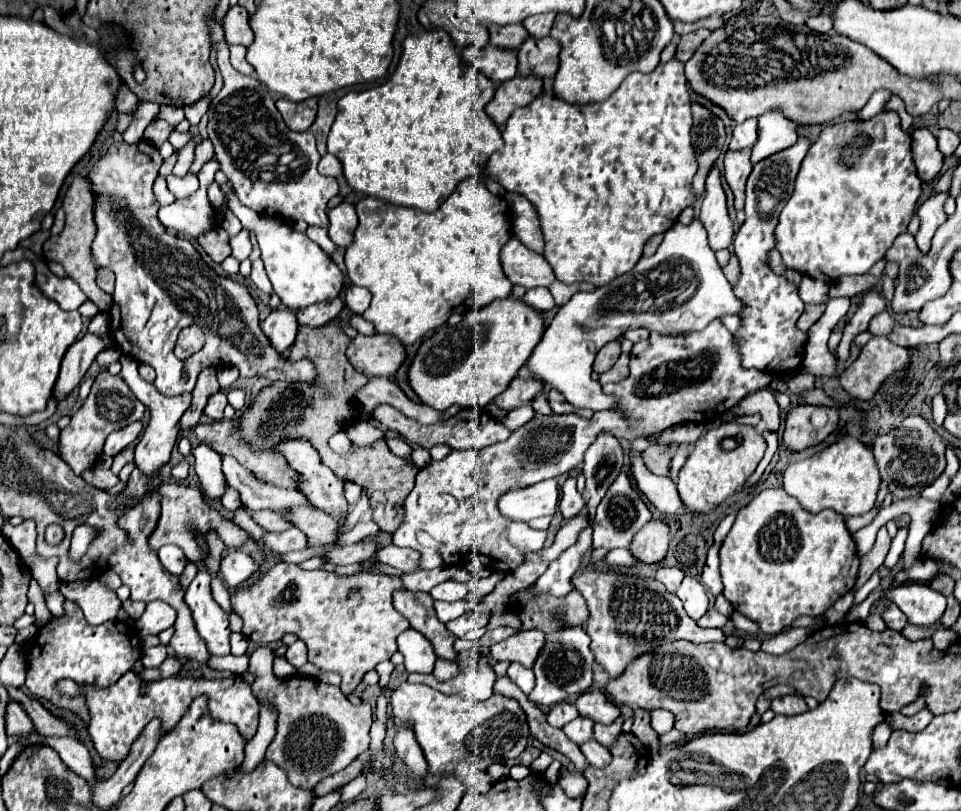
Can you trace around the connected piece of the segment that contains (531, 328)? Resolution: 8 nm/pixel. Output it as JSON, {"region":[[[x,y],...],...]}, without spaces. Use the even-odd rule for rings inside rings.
{"region":[[[511,297],[497,299],[479,311],[467,313],[463,321],[455,327],[449,327],[449,325],[439,327],[429,339],[421,343],[419,351],[415,353],[415,359],[407,369],[409,387],[417,393],[423,405],[433,407],[435,411],[445,411],[451,405],[485,407],[501,391],[505,391],[505,387],[517,377],[517,371],[525,365],[529,355],[533,353],[543,331],[545,331],[545,323],[541,319],[541,313],[537,313],[533,307]]]}

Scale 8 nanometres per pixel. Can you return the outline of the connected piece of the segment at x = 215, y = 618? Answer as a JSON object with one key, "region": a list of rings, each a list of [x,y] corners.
{"region":[[[199,571],[185,593],[185,603],[191,609],[195,629],[203,637],[209,653],[227,655],[229,653],[229,615],[211,597],[211,575]]]}

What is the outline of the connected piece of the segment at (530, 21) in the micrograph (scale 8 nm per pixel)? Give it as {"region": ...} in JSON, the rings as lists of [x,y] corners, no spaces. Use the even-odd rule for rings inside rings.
{"region":[[[541,13],[541,15],[527,17],[523,25],[531,37],[547,37],[553,27],[553,19],[555,19],[555,13]]]}

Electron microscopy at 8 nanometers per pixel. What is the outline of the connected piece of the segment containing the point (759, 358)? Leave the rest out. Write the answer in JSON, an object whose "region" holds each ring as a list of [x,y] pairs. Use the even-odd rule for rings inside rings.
{"region":[[[801,137],[793,147],[753,165],[753,171],[747,179],[745,187],[747,219],[733,237],[733,253],[737,255],[741,267],[741,275],[737,285],[733,287],[733,293],[743,303],[743,311],[739,313],[741,329],[733,333],[733,337],[737,343],[737,351],[741,353],[741,365],[745,369],[753,367],[759,371],[783,373],[773,371],[773,367],[785,363],[791,357],[803,357],[805,353],[807,333],[801,333],[797,329],[797,319],[803,313],[803,301],[797,293],[795,283],[769,269],[769,251],[775,247],[775,227],[779,221],[779,213],[793,195],[795,175],[807,151],[809,141]]]}

